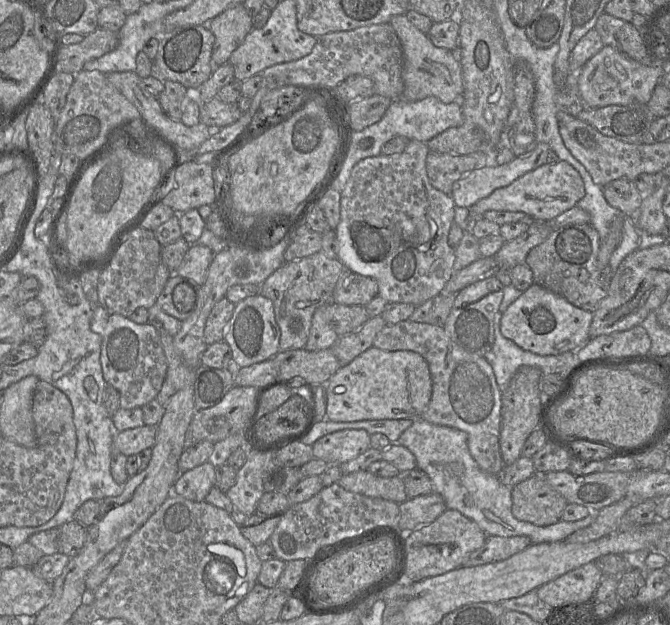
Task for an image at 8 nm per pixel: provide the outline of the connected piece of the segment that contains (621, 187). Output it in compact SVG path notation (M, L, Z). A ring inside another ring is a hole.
M620 178L609 182L602 189L608 204L633 221L642 203L642 196L634 181Z

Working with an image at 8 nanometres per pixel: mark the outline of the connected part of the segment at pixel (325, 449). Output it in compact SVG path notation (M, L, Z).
M341 430L319 438L313 445L313 457L330 465L341 465L370 448L370 435L365 430Z

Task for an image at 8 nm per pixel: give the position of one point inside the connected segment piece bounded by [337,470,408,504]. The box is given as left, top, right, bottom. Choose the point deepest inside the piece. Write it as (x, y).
(363, 482)

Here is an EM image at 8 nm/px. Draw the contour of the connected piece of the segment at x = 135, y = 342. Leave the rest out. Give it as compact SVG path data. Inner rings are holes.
M101 305L93 307L91 330L101 337L100 363L103 378L107 385L113 386L120 395L120 408L142 408L155 399L164 382L167 372L167 360L157 330L149 323L136 324L128 317L110 313Z

